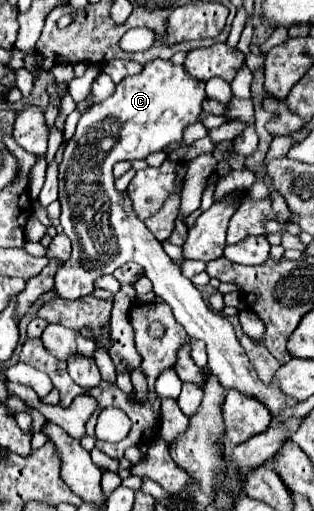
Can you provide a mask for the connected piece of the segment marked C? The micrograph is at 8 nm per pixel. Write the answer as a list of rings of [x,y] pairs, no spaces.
[[[150,60],[148,64],[144,64],[140,74],[128,76],[124,78],[120,84],[116,84],[116,90],[110,98],[106,98],[104,102],[98,102],[96,106],[92,106],[88,112],[82,114],[76,134],[72,136],[72,140],[68,142],[66,150],[64,150],[64,160],[60,164],[60,204],[62,204],[62,214],[60,214],[60,224],[64,228],[64,234],[72,240],[72,256],[70,260],[56,272],[56,292],[66,298],[66,300],[78,300],[82,296],[88,296],[94,288],[94,282],[104,276],[104,274],[112,274],[116,268],[120,268],[126,262],[136,262],[144,268],[144,276],[148,276],[154,284],[154,292],[172,308],[176,320],[184,326],[184,330],[188,332],[190,338],[196,340],[204,340],[206,342],[206,350],[208,350],[208,368],[210,374],[218,378],[218,382],[226,388],[226,390],[240,390],[248,396],[258,398],[260,402],[266,404],[266,408],[272,412],[272,416],[276,416],[278,408],[288,400],[278,386],[268,386],[264,384],[258,376],[256,370],[252,368],[248,356],[244,354],[244,350],[240,348],[240,342],[234,334],[232,324],[228,322],[226,316],[222,316],[220,312],[214,312],[202,298],[200,290],[182,276],[180,266],[164,252],[162,244],[152,236],[152,232],[144,226],[144,222],[138,220],[132,202],[126,200],[116,188],[114,188],[114,180],[112,180],[112,166],[120,160],[140,160],[146,158],[148,154],[160,152],[166,146],[170,146],[172,142],[180,142],[184,138],[184,130],[198,122],[200,114],[202,114],[202,102],[206,100],[206,92],[204,92],[204,82],[200,80],[192,80],[192,76],[188,76],[188,72],[184,72],[182,64],[174,64],[172,60]]]

